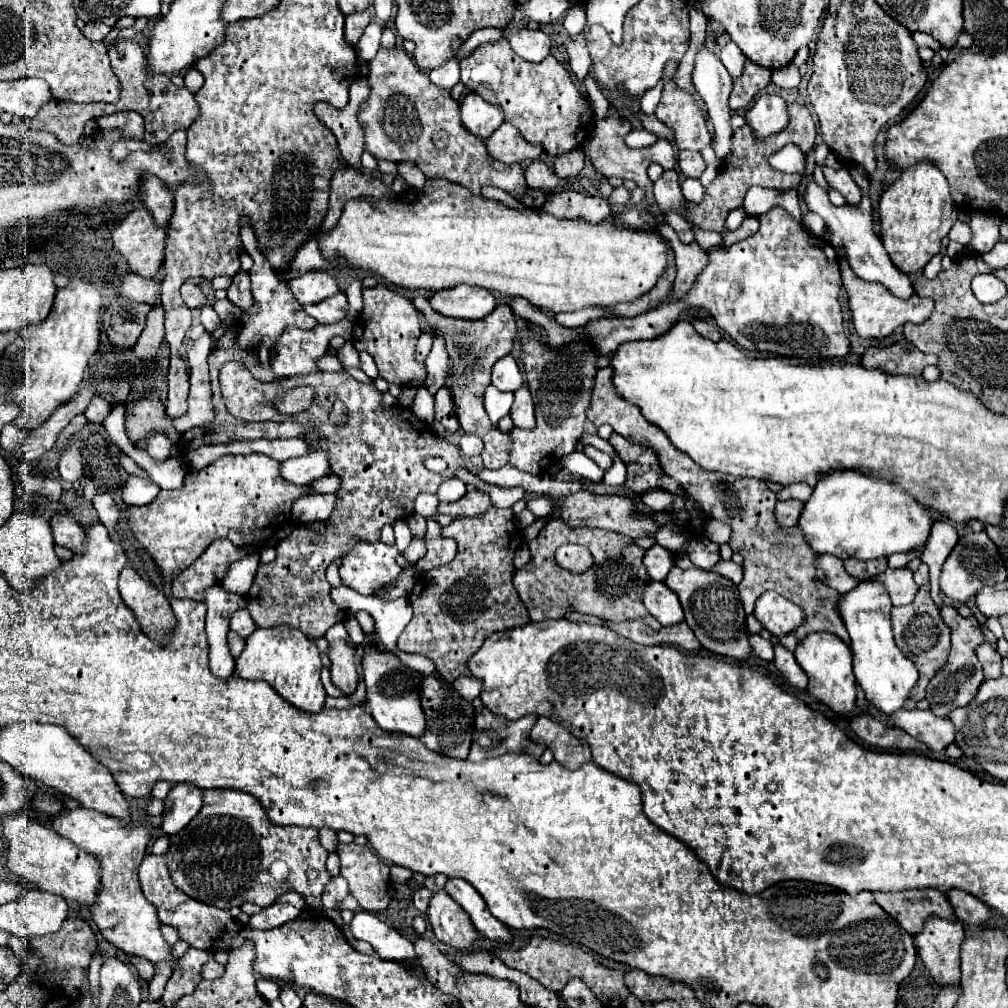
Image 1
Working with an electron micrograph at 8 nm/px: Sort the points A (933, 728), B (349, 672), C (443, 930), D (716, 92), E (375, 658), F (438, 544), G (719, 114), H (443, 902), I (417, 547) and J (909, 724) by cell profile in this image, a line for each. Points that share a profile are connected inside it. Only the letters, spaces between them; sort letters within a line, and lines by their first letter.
A J
B
C H
D G
E
F
I

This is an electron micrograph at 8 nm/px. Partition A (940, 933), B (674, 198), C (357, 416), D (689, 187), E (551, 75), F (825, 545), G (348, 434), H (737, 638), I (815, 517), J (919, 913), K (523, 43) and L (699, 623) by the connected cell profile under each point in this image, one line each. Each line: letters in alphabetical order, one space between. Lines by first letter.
A
B
C G
D
E
F I
H L
J
K

